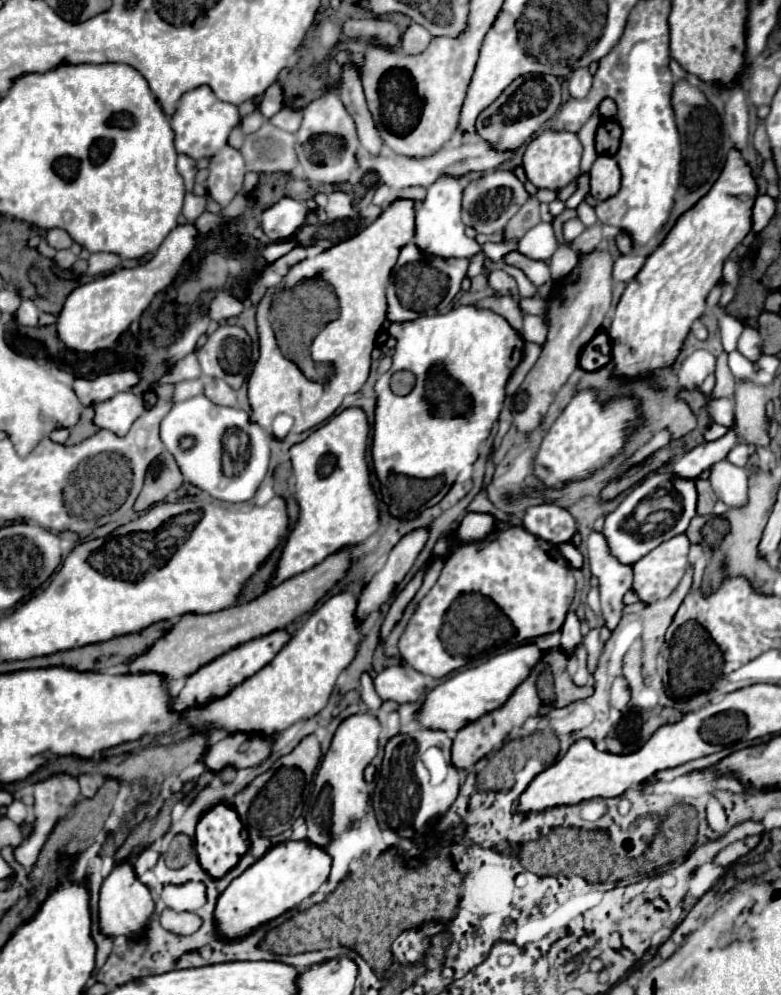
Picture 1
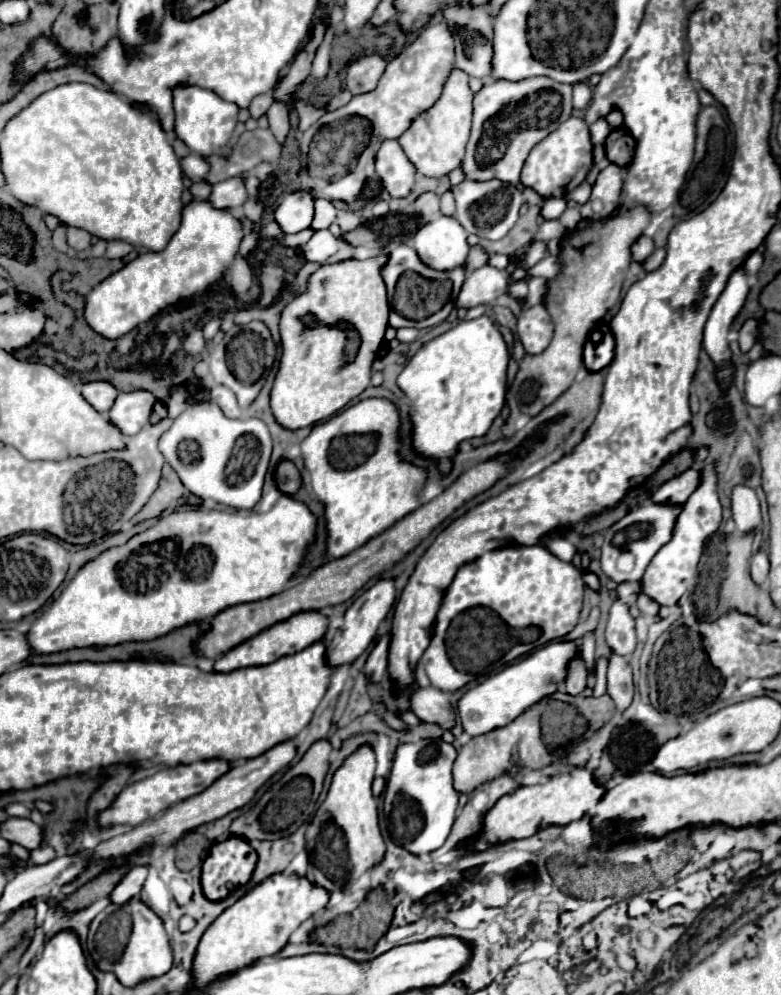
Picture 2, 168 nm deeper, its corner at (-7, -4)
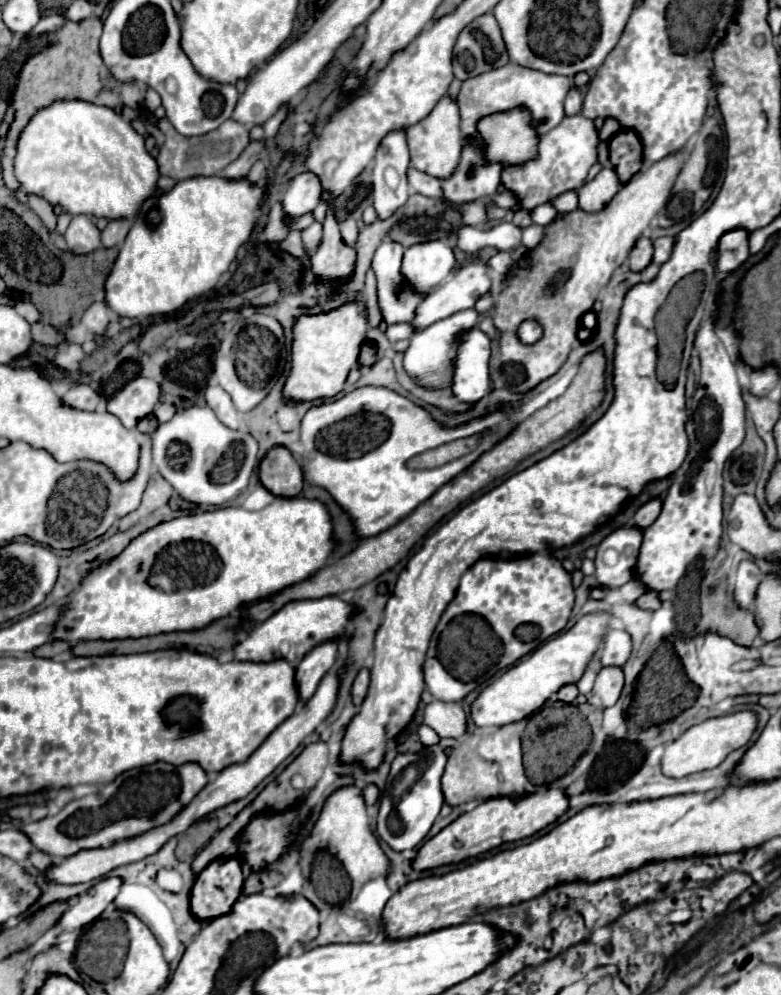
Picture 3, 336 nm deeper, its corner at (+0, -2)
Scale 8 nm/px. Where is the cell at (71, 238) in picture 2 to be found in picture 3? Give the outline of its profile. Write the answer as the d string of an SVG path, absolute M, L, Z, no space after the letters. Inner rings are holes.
M74 216L64 234L64 240L68 250L74 254L90 254L92 250L100 248L100 232L88 216Z

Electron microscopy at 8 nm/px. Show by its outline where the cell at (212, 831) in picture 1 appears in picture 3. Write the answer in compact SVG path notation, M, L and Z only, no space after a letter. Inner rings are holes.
M216 858L212 860L194 882L190 892L190 906L196 916L216 918L230 912L236 898L242 892L244 872L240 858Z

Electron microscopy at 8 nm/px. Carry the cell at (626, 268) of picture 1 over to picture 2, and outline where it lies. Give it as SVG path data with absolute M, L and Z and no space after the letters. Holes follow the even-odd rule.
M657 248L645 262L643 262L643 268L647 270L647 272L653 272L653 270L657 270L661 264L663 264L663 258L665 258L665 248Z

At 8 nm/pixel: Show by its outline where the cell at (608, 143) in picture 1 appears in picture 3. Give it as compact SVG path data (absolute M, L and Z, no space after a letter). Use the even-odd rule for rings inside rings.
M620 130L614 134L608 142L610 150L610 162L620 178L622 184L626 184L642 166L642 144L632 130Z

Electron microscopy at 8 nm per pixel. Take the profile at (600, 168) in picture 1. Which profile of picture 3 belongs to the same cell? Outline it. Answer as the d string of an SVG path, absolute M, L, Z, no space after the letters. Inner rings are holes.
M602 168L596 178L582 188L578 188L580 204L578 208L584 212L600 212L620 190L620 180L612 168Z

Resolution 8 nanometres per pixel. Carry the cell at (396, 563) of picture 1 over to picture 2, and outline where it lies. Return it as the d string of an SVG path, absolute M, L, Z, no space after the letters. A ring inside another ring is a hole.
M379 580L375 586L371 586L365 594L361 594L351 608L345 612L345 622L343 626L337 630L337 634L333 636L331 644L327 646L327 664L329 666L345 666L351 664L357 656L361 656L367 646L371 644L371 640L375 638L377 626L379 622L389 614L391 606L395 604L395 588L393 588L393 580Z

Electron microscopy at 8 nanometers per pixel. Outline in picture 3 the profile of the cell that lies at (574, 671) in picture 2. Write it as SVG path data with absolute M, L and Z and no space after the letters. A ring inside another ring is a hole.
M566 684L566 686L562 686L562 688L556 692L556 696L558 696L558 700L562 700L562 702L566 702L566 704L572 704L572 702L576 700L576 696L578 696L578 688L576 688L574 684Z

